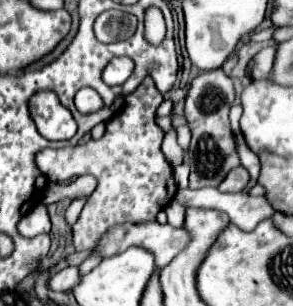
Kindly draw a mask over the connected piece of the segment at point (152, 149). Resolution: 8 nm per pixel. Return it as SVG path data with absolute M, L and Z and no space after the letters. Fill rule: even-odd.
M145 79L137 91L127 97L125 109L107 121L107 131L99 141L60 148L61 155L71 155L69 165L89 167L90 174L97 177L97 189L89 195L77 223L73 225L75 251L97 247L101 237L115 225L155 221L157 213L175 195L177 183L173 179L173 169L161 151L163 131L155 123L155 109L161 101L163 95L155 89L153 79Z

